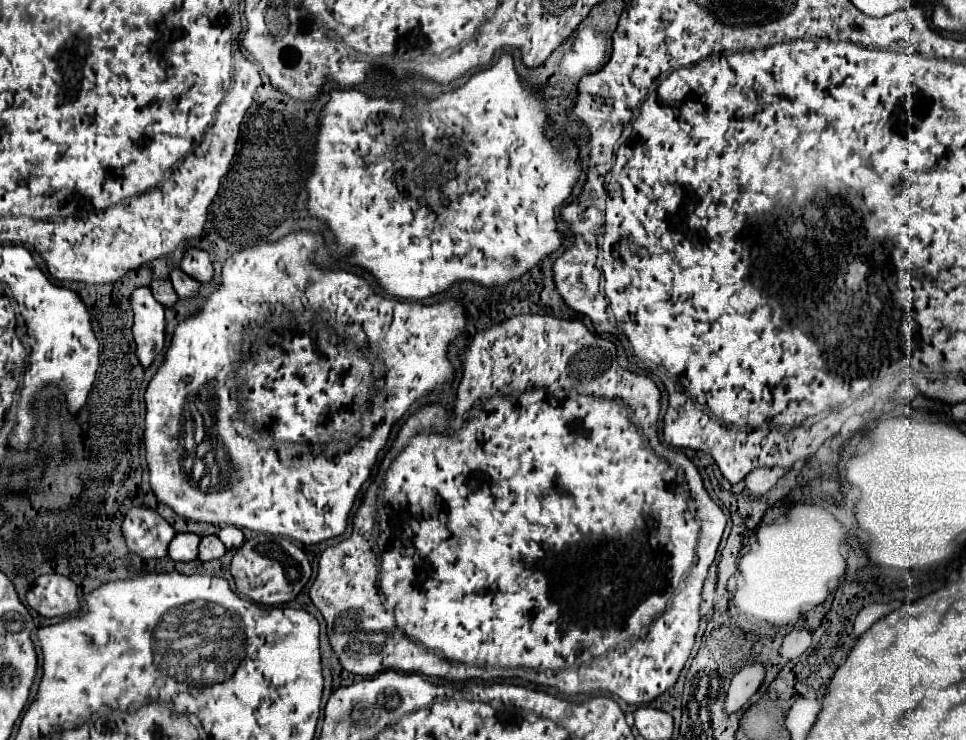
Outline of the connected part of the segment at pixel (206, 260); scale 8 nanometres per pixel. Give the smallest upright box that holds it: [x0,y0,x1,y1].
[182,249,214,283]

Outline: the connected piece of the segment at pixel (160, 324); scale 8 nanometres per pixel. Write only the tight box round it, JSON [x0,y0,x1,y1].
[132,287,166,369]

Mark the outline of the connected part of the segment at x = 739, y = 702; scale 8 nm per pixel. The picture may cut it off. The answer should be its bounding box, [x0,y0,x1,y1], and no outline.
[724,663,766,713]

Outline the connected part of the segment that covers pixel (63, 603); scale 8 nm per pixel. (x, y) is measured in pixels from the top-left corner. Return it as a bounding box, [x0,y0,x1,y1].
[26,575,82,617]

